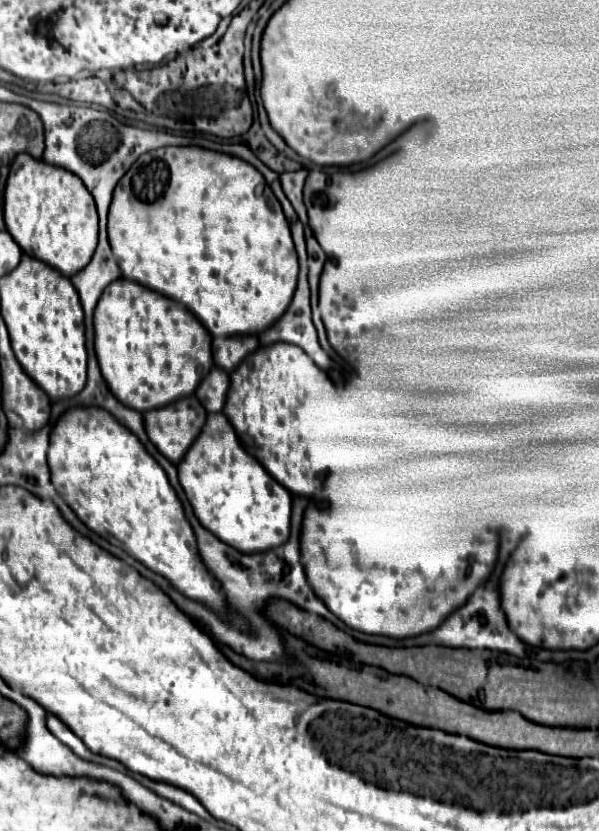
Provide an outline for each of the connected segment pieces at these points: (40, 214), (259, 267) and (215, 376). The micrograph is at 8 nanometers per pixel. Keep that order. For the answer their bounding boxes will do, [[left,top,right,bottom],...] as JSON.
[[5,155,99,277],[107,147,299,337],[195,367,231,413]]

